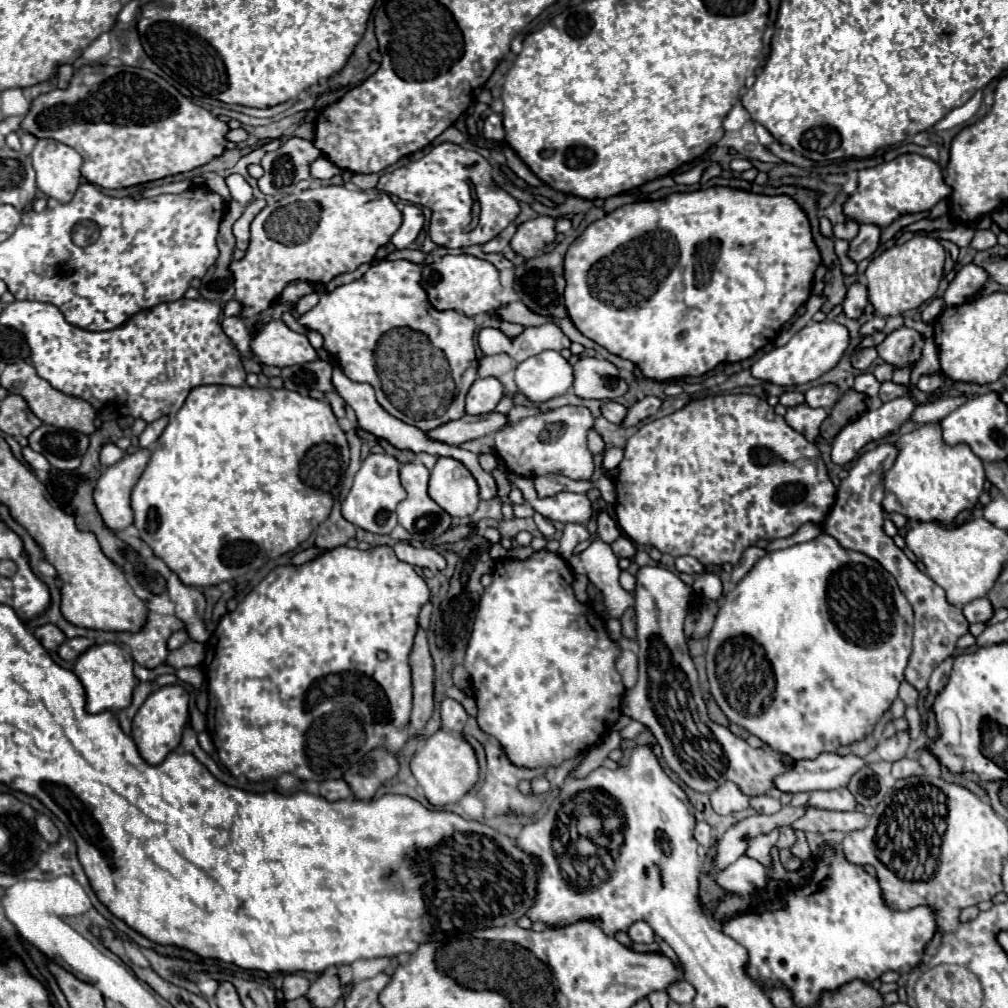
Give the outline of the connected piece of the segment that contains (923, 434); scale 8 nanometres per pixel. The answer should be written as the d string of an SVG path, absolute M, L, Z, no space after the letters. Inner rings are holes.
M927 423L927 427L919 427L907 435L901 435L895 443L897 447L897 459L893 467L885 473L885 499L883 509L887 513L901 513L909 517L911 521L933 521L939 519L943 525L953 525L955 517L963 509L973 509L979 501L979 495L983 491L985 483L985 469L983 461L971 451L967 443L959 445L947 445L941 435L939 423Z

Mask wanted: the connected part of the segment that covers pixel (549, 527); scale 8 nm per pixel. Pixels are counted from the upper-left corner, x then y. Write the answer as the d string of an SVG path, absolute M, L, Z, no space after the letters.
M535 513L533 519L544 537L550 537L555 533L554 525L544 518L541 514Z

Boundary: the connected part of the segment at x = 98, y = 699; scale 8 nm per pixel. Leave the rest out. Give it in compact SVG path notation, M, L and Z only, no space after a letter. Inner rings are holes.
M93 645L75 661L73 671L85 687L87 697L85 709L89 713L101 713L101 711L115 713L131 703L133 689L137 685L137 679L133 675L133 657L127 655L119 645Z

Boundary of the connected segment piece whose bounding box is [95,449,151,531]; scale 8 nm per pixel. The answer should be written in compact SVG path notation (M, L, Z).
M149 449L125 453L121 461L107 467L99 477L95 487L95 503L109 529L121 531L133 525L133 511L129 505L129 497L149 457L151 457Z

